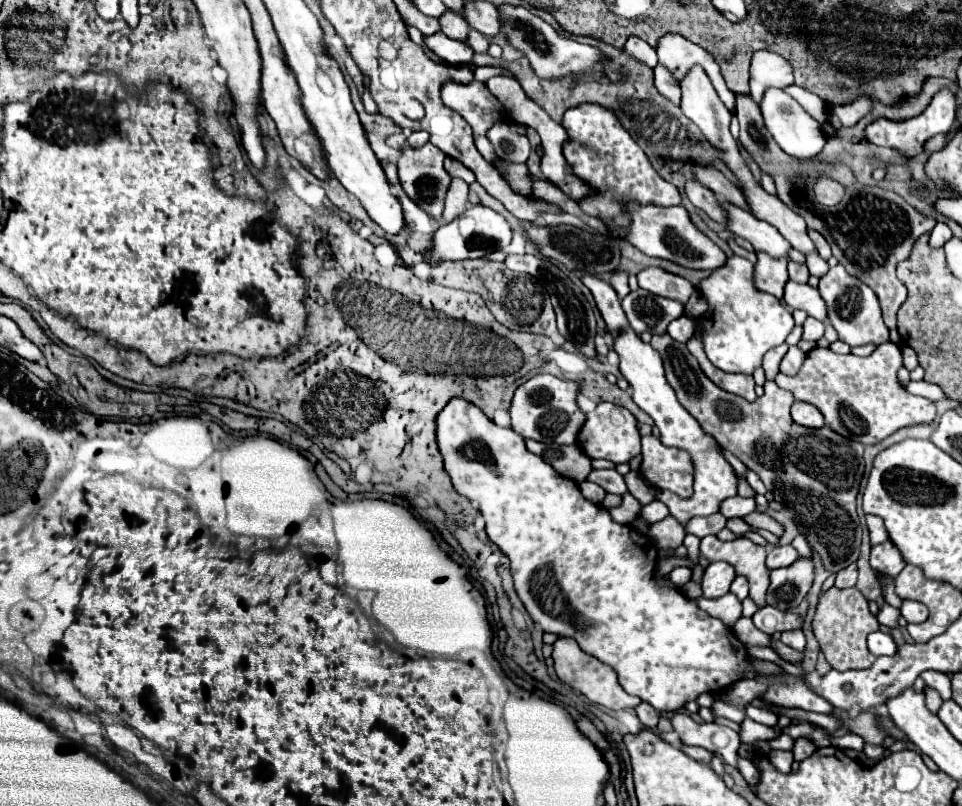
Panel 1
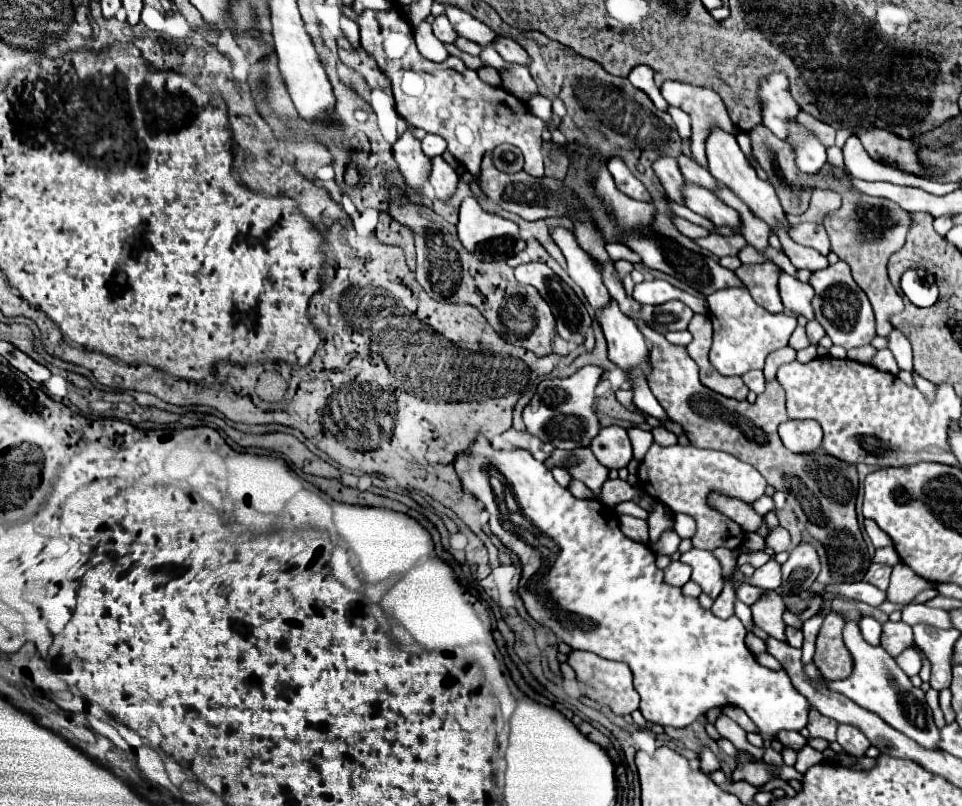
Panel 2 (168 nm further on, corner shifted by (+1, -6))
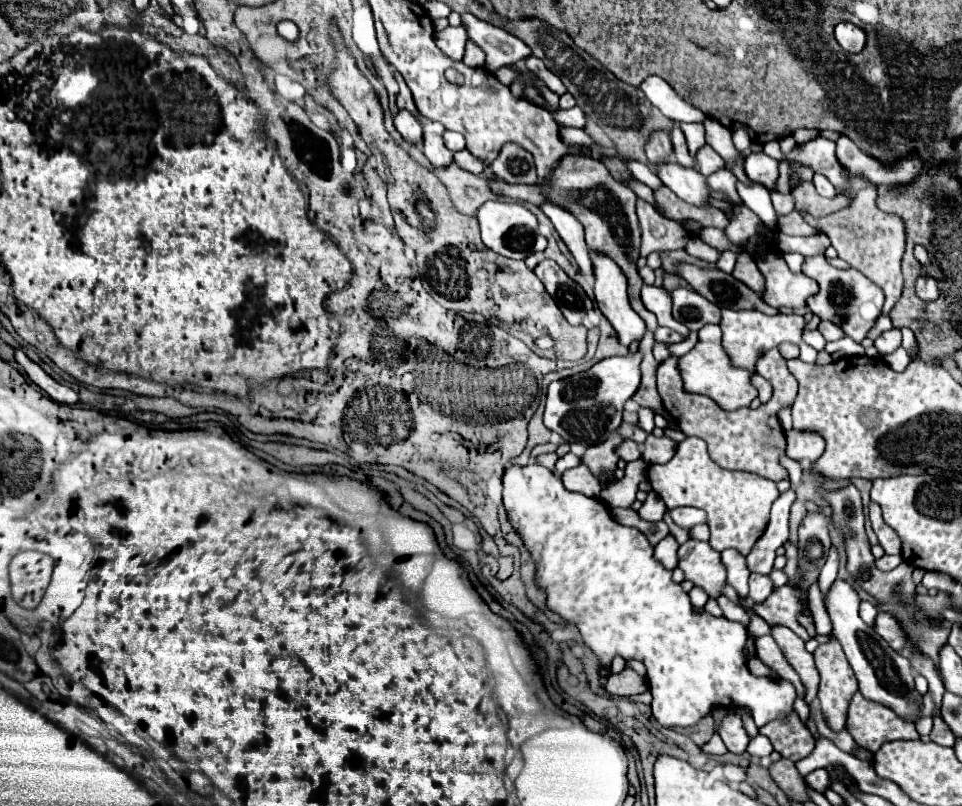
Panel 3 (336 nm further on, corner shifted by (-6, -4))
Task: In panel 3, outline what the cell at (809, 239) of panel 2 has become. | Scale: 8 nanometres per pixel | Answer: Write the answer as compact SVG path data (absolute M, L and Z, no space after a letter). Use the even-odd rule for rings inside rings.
M792 210L786 216L778 218L778 230L788 236L812 236L816 234L816 228L812 228L798 210Z

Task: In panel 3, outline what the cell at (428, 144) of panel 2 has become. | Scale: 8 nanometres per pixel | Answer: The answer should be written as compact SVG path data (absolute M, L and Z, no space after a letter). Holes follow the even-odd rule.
M444 132L444 144L448 150L458 152L464 148L464 136L460 132Z

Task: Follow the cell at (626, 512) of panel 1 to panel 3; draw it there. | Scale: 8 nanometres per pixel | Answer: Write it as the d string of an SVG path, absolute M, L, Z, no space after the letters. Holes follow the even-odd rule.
M654 492L648 494L646 502L644 502L642 508L638 510L638 514L640 514L644 520L648 520L648 522L662 520L664 512L666 512L666 506L664 506L664 502L658 498L658 494L654 494Z

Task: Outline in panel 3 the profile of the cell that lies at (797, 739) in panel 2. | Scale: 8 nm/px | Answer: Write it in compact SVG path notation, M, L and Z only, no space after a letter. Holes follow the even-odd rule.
M794 714L790 722L768 722L760 728L760 732L770 738L774 750L780 752L782 758L788 758L792 762L798 762L804 758L804 746L816 744L814 736L802 724L798 714Z

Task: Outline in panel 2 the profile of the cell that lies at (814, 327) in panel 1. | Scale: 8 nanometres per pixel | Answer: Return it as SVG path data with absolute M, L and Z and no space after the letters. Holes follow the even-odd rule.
M813 320L813 322L807 322L807 338L809 338L809 342L811 344L819 344L819 340L825 336L825 332L823 332L823 326L817 322L817 320Z

